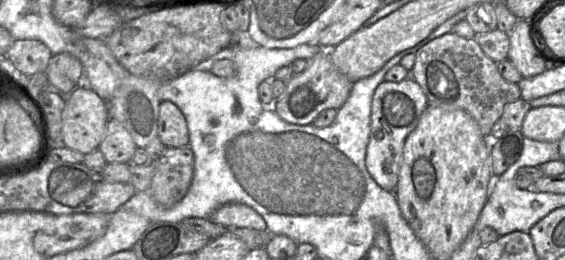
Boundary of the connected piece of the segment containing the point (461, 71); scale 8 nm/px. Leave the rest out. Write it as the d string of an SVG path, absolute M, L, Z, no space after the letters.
M449 32L428 42L415 54L410 77L422 88L428 105L467 112L488 139L493 125L502 116L504 106L521 98L518 84L501 76L496 63L482 51L476 39Z

